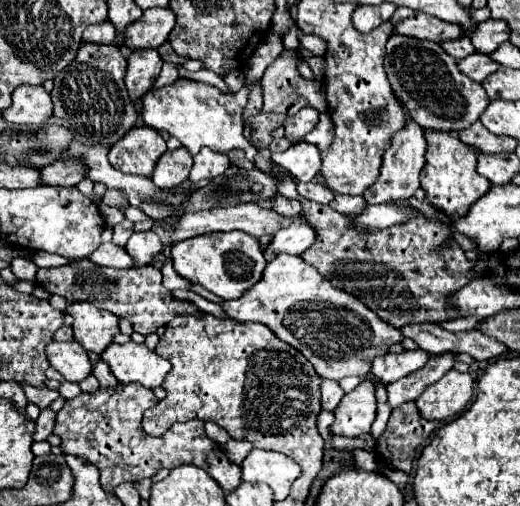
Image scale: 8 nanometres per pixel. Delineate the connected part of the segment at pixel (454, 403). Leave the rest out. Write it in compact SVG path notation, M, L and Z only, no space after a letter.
M447 371L437 383L429 385L417 397L417 409L425 419L447 419L465 411L473 397L473 379L469 373Z

